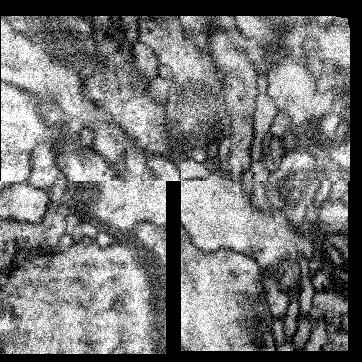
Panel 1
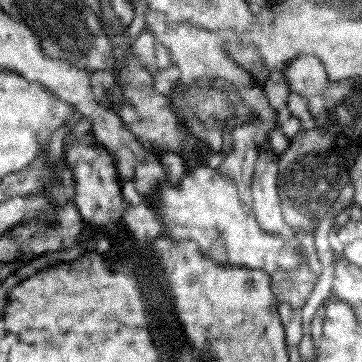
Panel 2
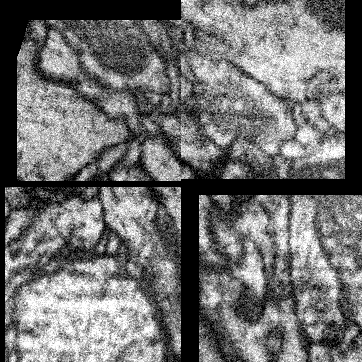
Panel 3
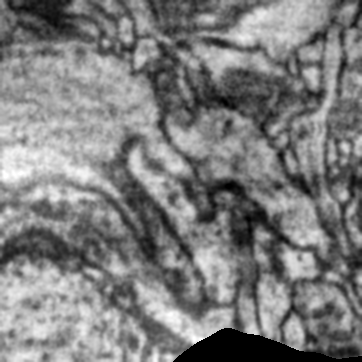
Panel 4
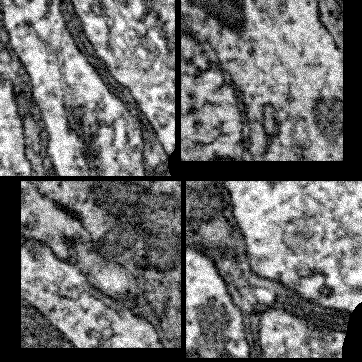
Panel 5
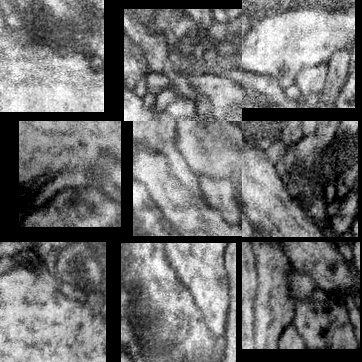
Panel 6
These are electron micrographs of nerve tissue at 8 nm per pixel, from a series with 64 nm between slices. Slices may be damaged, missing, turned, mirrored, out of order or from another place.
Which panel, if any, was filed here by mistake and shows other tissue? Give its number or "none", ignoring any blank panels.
5

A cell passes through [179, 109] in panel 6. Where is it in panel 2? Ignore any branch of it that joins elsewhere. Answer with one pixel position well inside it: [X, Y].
[163, 80]

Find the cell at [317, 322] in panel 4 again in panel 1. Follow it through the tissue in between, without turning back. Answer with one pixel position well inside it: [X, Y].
[336, 346]

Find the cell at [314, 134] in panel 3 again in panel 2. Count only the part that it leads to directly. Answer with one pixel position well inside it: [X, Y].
[292, 128]

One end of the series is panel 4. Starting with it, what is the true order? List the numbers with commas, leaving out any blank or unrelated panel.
4, 6, 3, 2, 1

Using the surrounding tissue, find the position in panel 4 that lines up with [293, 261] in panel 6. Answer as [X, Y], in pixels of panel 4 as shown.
[293, 240]

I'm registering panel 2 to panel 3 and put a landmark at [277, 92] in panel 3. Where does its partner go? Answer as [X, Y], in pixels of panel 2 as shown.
[266, 84]

